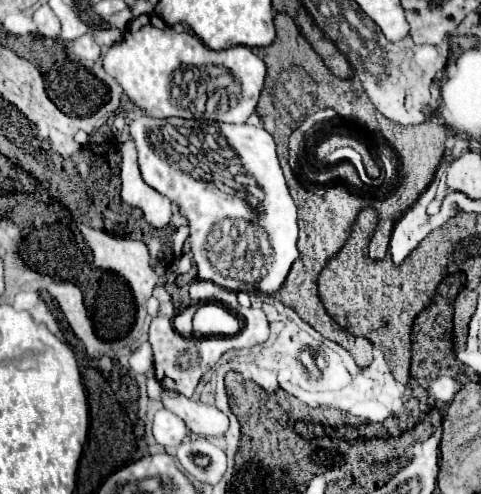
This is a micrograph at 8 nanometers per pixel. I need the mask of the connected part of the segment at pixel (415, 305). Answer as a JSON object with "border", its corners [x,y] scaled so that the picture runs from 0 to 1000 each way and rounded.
{"border":[[[757,419],[744,431],[728,484],[669,545],[659,567],[661,593],[682,638],[723,674],[769,686],[773,727],[782,706],[798,711],[798,727],[815,747],[819,767],[844,779],[852,751],[852,666],[865,638],[906,593],[906,581],[923,561],[923,532],[902,532],[898,516],[890,516],[890,500],[881,500],[881,508],[857,508],[832,536],[815,532],[811,516],[794,528],[769,524],[765,492],[784,449],[786,435],[773,419]]]}

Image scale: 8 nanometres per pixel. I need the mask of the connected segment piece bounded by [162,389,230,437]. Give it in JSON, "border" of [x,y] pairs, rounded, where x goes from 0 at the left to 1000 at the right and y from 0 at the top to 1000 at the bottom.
{"border":[[[337,791],[337,816],[341,824],[358,828],[374,848],[383,848],[387,864],[416,885],[466,885],[478,852],[474,844],[437,820],[420,820],[412,812],[387,808],[370,796],[353,796],[353,791]]]}

